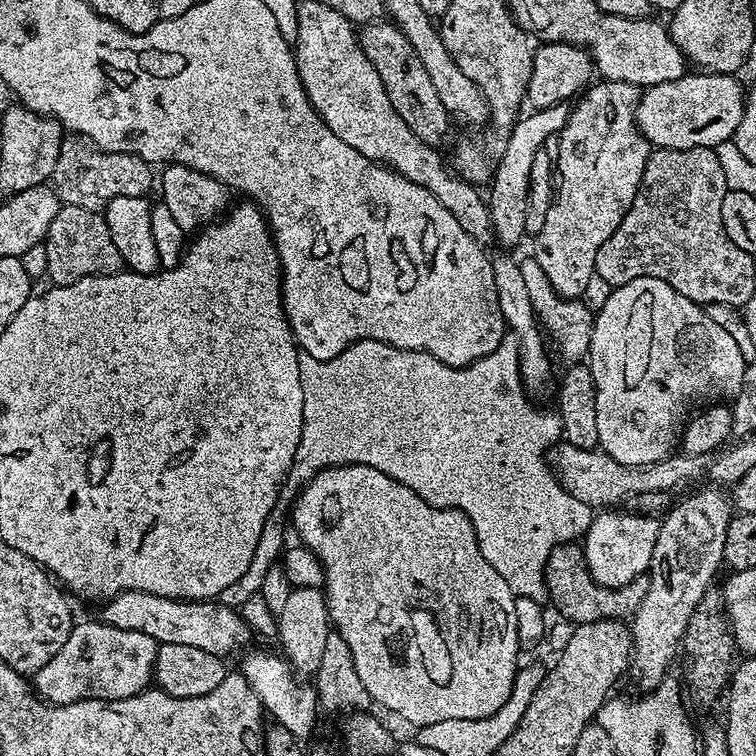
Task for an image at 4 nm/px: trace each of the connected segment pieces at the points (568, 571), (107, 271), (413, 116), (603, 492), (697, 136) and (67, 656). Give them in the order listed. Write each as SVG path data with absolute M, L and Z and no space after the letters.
M573 543L559 544L552 548L544 568L544 581L547 597L551 598L557 610L573 625L631 619L646 598L646 590L650 590L650 578L647 574L616 589L598 585L586 565L583 549Z
M65 204L60 207L43 241L46 252L47 279L53 285L73 284L91 276L112 276L125 267L118 248L110 238L103 215L91 207Z
M391 22L363 25L359 29L358 39L370 66L374 66L374 70L378 70L378 78L382 78L382 86L386 90L386 98L390 98L390 106L394 106L394 114L406 122L414 138L429 146L440 146L448 132L450 117L442 102L438 102L430 74L426 74L426 66L422 66L410 42L406 42L404 35Z
M557 442L548 449L546 459L549 468L556 473L556 479L578 502L582 502L587 508L593 510L608 510L619 500L633 498L640 492L665 492L671 493L671 488L684 484L687 480L696 480L703 477L708 471L709 457L699 456L680 450L664 460L643 466L631 464L619 464L614 462L603 450L591 448L582 450L578 446L567 442Z
M685 73L670 82L649 85L642 93L636 114L637 128L653 147L670 149L713 148L722 142L733 139L744 113L743 83L740 84L731 73Z
M92 618L89 624L77 623L66 646L34 674L34 688L50 704L73 704L79 700L117 700L145 691L153 683L157 643L150 634L122 630Z

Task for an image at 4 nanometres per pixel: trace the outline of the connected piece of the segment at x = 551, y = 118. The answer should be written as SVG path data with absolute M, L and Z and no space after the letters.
M568 104L546 106L521 115L507 133L508 141L504 149L498 152L494 171L490 179L492 197L487 197L488 210L492 214L492 235L495 243L501 244L501 249L512 250L520 239L526 236L526 210L530 198L530 170L534 166L536 153L545 147L544 143L551 141L568 125L570 108Z

